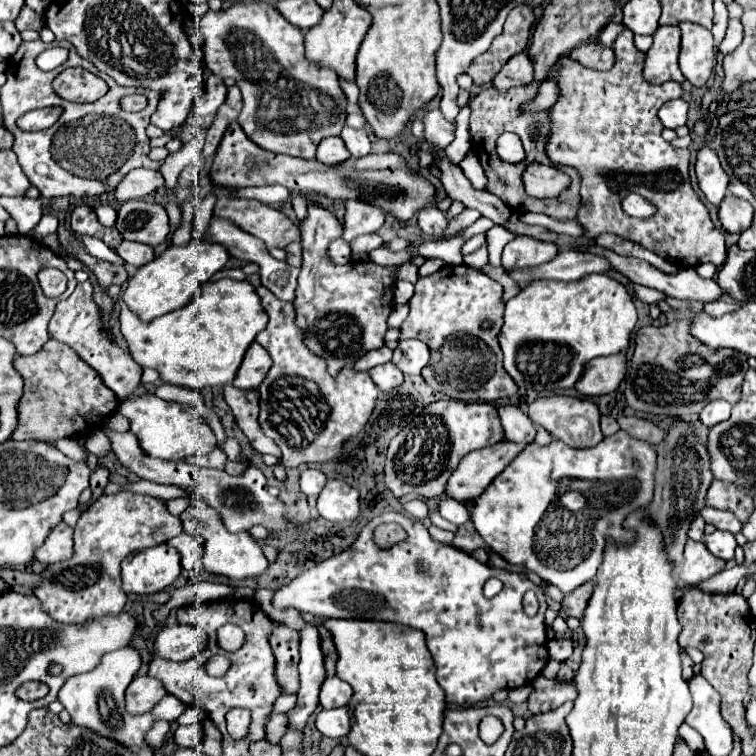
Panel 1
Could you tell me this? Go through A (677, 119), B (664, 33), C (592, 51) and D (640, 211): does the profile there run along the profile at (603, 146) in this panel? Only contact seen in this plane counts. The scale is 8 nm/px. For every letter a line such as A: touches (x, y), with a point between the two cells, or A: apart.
A: touches (661, 106)
B: touches (654, 83)
C: touches (592, 67)
D: touches (644, 198)

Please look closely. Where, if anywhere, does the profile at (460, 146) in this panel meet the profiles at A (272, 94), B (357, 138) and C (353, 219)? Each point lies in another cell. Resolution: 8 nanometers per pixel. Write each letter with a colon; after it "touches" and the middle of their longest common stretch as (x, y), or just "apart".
A: apart
B: apart
C: apart

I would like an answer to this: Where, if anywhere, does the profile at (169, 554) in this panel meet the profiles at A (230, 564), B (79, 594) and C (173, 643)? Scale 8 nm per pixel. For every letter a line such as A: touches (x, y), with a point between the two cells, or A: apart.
A: apart
B: touches (127, 556)
C: apart

